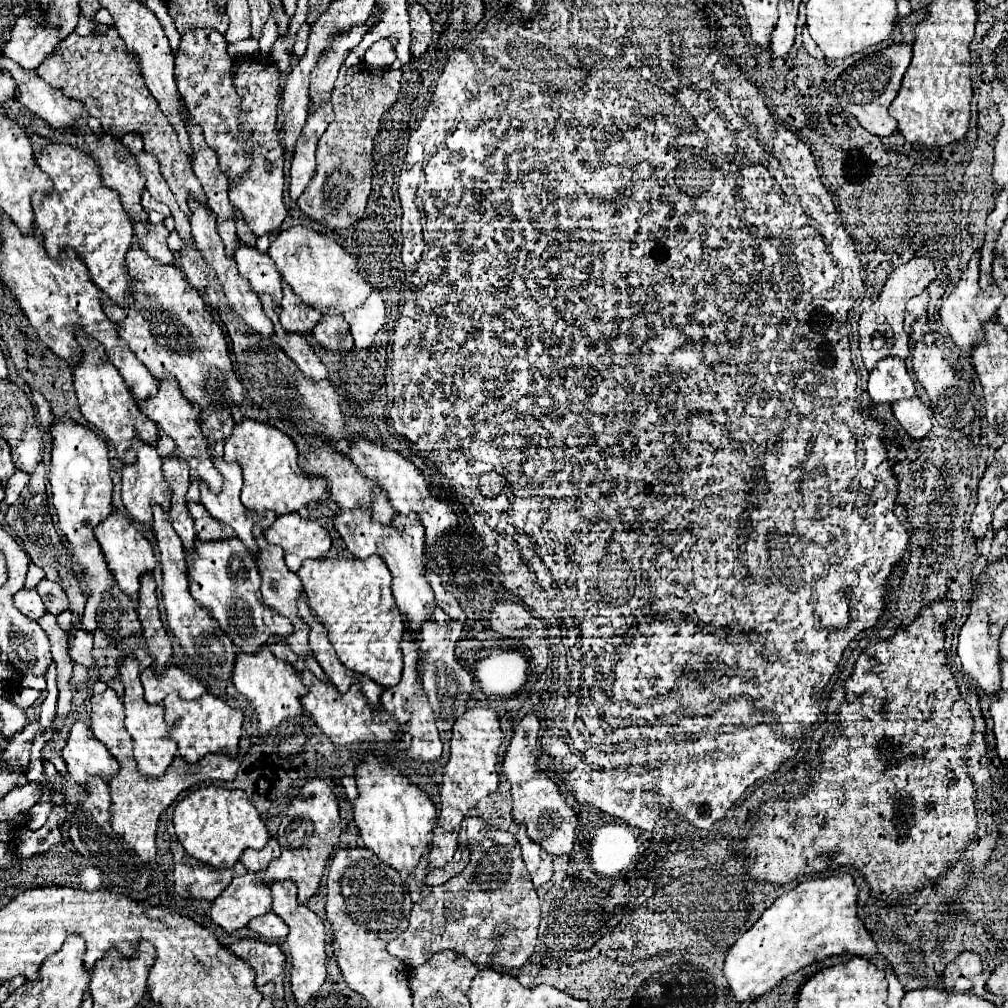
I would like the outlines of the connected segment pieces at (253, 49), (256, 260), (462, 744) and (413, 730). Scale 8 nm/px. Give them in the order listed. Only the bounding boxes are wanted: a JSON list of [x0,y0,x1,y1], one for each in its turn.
[[227,38,259,59],[236,243,282,305],[428,707,502,869],[382,633,442,763]]

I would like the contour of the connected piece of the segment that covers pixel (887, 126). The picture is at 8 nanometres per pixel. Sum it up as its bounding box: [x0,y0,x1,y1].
[848,45,912,137]

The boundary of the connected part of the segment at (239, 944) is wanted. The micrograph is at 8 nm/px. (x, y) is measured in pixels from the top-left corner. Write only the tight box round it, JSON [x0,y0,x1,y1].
[234,939,286,985]

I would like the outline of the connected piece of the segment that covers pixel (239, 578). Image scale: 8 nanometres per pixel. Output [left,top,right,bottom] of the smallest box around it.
[186,539,292,653]

